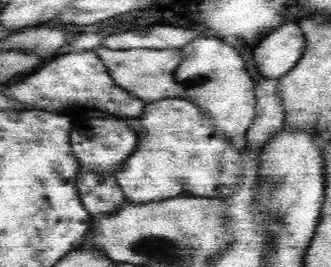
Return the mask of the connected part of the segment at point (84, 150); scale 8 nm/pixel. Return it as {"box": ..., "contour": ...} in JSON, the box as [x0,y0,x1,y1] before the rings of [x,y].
{"box":[69,118,139,176],"contour":[[[89,118],[83,128],[73,128],[69,140],[73,146],[73,154],[79,160],[79,168],[89,170],[89,172],[99,172],[99,176],[101,176],[101,172],[105,172],[109,176],[109,174],[121,170],[125,160],[139,148],[139,146],[135,146],[135,142],[139,140],[135,136],[135,132],[129,130],[127,124],[123,124],[115,118]]]}

